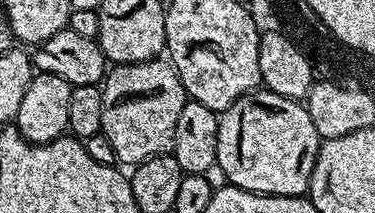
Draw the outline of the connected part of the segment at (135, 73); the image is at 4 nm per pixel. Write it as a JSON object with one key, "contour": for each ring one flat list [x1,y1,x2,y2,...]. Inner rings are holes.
{"contour":[[153,60,122,66,113,65,107,71,102,83,104,95,102,96,102,132,106,140,110,140,110,147,116,153,116,162,125,162,128,168,135,168,147,158,159,154,167,154,174,144,174,127,178,124,178,116,186,101,184,85,176,75,172,63,167,60]]}

